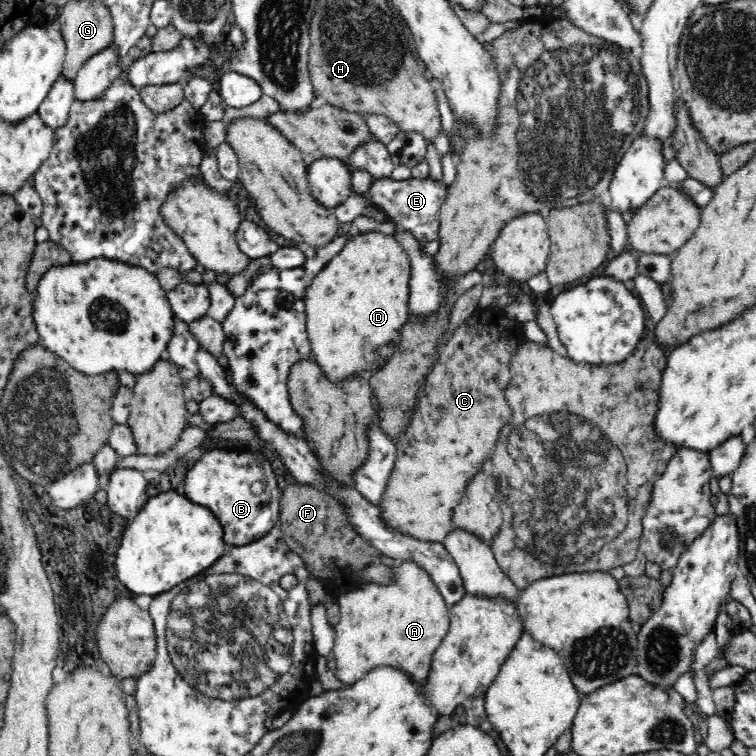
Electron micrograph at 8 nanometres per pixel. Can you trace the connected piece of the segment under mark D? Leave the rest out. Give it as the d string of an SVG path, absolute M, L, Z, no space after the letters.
M378 230L360 231L350 235L338 251L311 280L305 292L305 327L312 356L322 371L337 381L350 375L366 376L375 365L375 348L394 338L406 324L410 263L408 255L393 235Z

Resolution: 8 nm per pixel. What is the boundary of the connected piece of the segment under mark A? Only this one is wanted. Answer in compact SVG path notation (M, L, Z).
M414 559L396 560L391 574L393 575L387 583L363 583L336 597L340 606L340 619L335 624L336 636L332 649L337 660L334 672L346 685L356 682L365 672L378 665L402 668L404 672L410 672L408 675L412 679L416 678L414 681L420 686L428 683L433 652L449 629L449 606L428 571Z

